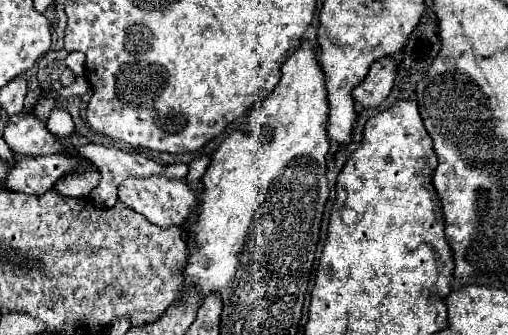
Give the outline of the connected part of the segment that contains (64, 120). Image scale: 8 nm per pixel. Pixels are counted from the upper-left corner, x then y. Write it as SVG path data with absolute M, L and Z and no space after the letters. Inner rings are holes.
M54 108L50 114L50 117L46 123L47 128L53 134L57 136L63 136L63 138L69 138L73 134L73 120L71 120L71 114L63 108Z

